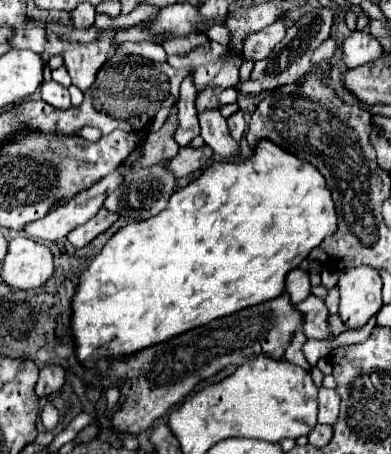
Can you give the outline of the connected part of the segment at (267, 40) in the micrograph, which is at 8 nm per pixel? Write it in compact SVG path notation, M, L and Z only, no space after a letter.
M276 21L270 27L266 27L266 31L258 31L258 35L250 35L250 39L246 39L246 51L244 57L246 59L266 59L266 55L270 55L270 51L274 49L274 45L284 37L284 21Z

